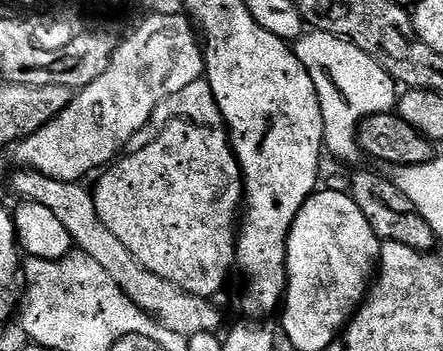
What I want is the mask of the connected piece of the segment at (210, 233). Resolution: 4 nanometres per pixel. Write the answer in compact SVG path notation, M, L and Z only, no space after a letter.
M178 119L165 127L159 135L159 139L155 139L155 143L130 152L130 154L130 157L122 156L116 163L110 164L96 178L96 180L98 179L97 189L94 188L92 194L97 214L103 219L103 223L107 223L107 227L111 227L111 231L119 239L119 243L123 243L123 247L127 247L127 251L131 251L131 255L135 255L135 259L143 268L163 279L167 279L171 283L175 283L178 289L183 290L184 293L213 299L213 296L224 287L229 272L234 272L235 269L237 239L239 236L239 210L242 208L245 196L245 178L242 176L242 165L237 159L237 154L233 152L233 142L229 140L228 132L221 127L208 129L206 125L197 125L193 121Z

